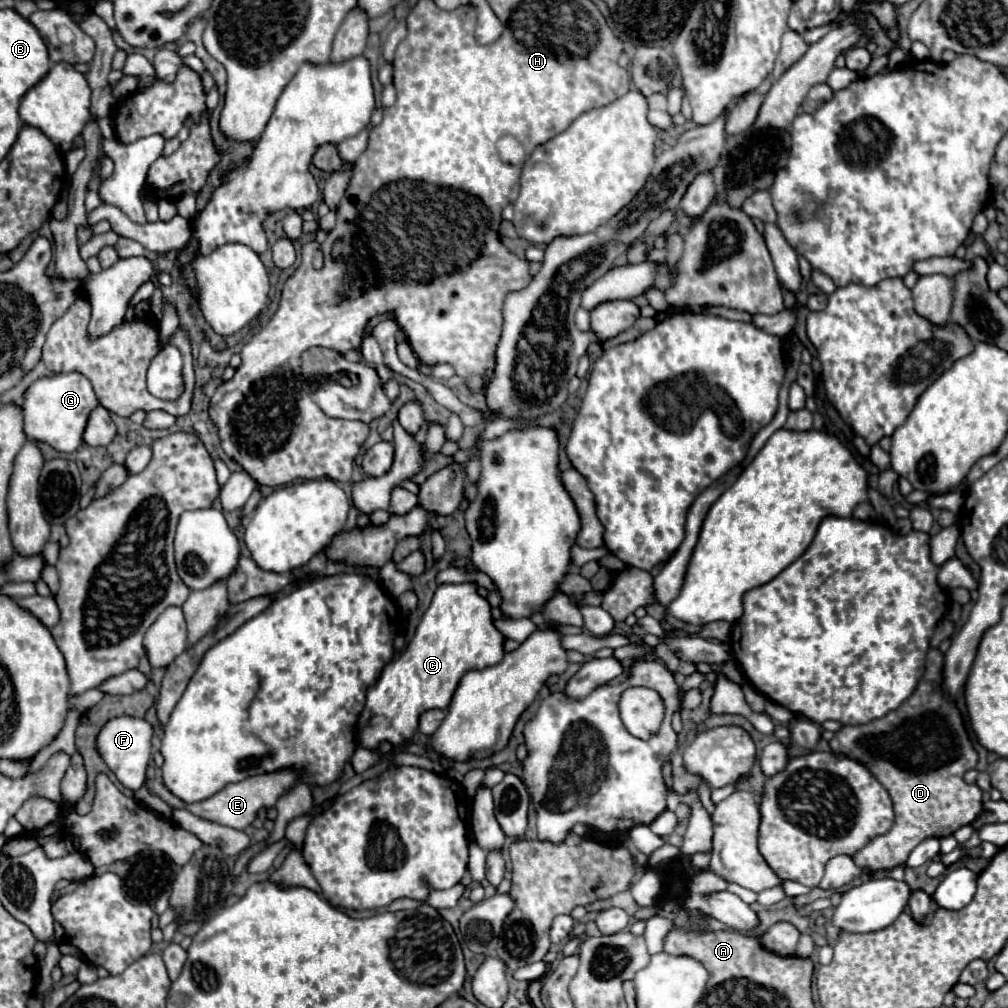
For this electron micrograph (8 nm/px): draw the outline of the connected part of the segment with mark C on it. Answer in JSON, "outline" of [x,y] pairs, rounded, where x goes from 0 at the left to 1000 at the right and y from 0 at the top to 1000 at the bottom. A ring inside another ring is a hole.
{"outline":[[[472,578],[437,580],[423,604],[403,646],[383,660],[377,676],[363,688],[355,721],[355,739],[369,743],[377,735],[397,737],[415,721],[415,709],[425,703],[442,703],[454,674],[470,662],[496,658],[502,632],[490,622],[488,602],[476,592]]]}

